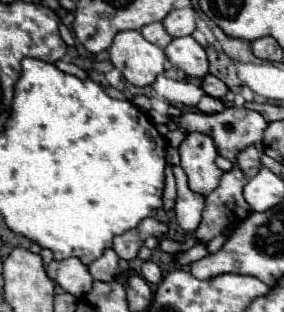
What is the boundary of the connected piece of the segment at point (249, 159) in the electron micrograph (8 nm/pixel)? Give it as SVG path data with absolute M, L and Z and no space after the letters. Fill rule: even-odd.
M254 145L246 147L242 153L238 153L238 165L240 165L240 169L242 169L242 173L246 177L254 177L260 171L260 167L262 167L260 151Z

